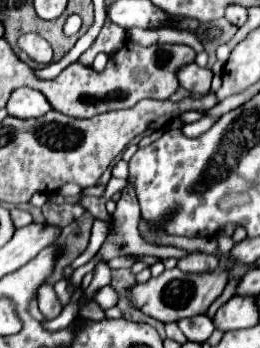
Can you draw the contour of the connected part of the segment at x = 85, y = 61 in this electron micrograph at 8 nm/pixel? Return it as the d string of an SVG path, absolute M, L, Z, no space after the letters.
M105 22L103 30L95 38L95 42L79 56L79 62L83 66L91 66L99 52L105 52L107 56L111 56L111 52L115 52L115 48L121 48L123 42L125 42L125 30L111 22Z

